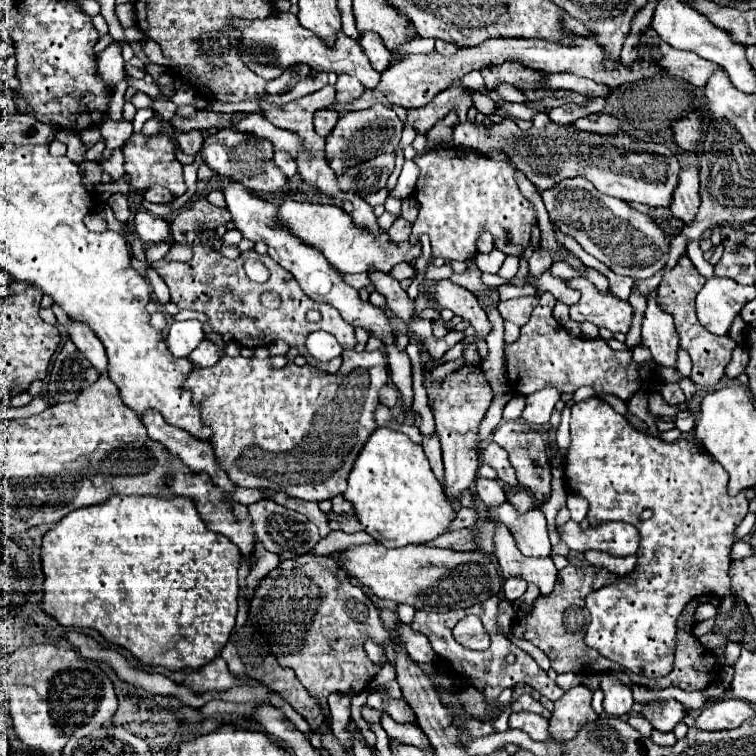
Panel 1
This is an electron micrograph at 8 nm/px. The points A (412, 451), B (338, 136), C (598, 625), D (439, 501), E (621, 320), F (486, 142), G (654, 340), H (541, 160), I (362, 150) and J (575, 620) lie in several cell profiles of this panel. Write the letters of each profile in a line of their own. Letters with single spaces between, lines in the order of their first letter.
A D
B I
C
E
F H
G
J

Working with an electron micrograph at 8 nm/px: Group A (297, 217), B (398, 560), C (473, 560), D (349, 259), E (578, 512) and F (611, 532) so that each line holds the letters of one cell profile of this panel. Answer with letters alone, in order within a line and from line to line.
A D
B C
E
F

